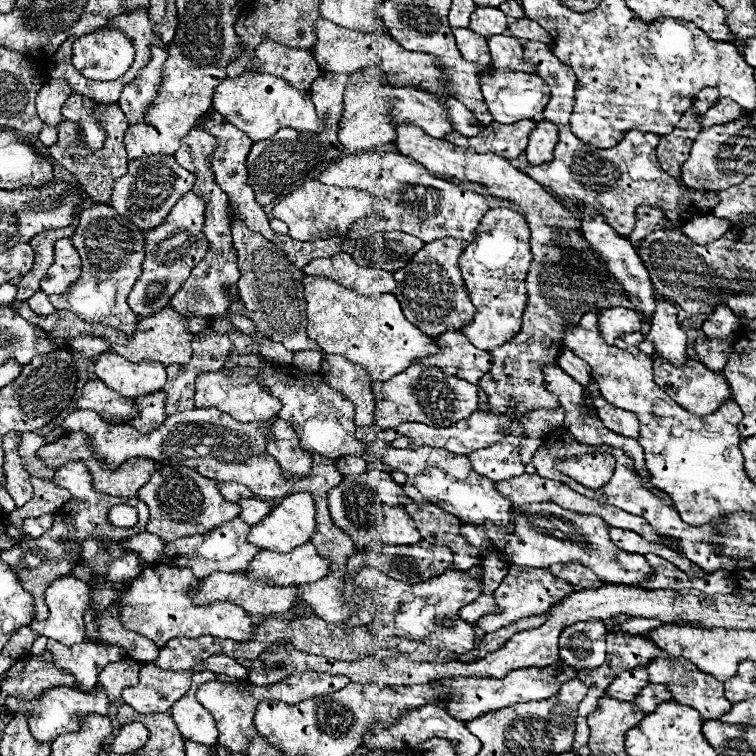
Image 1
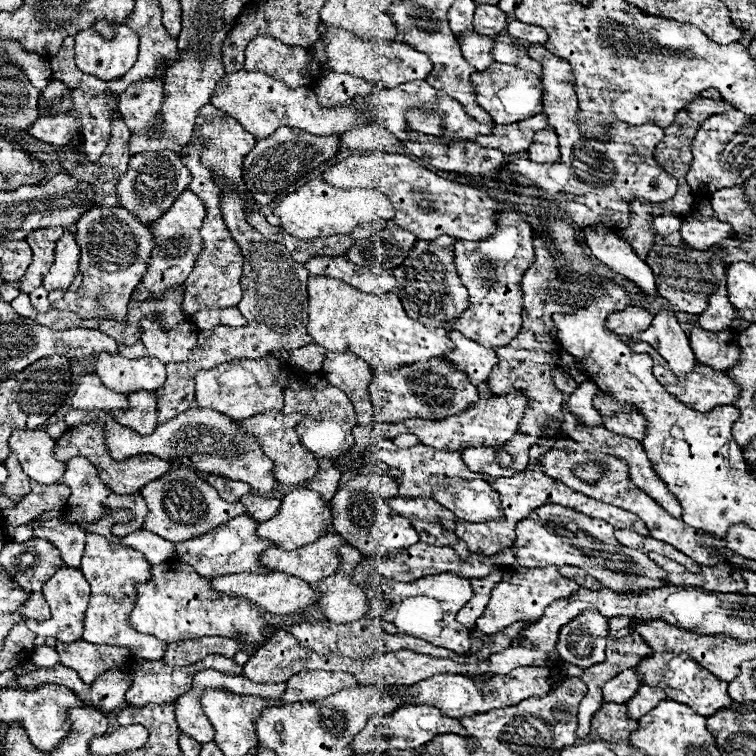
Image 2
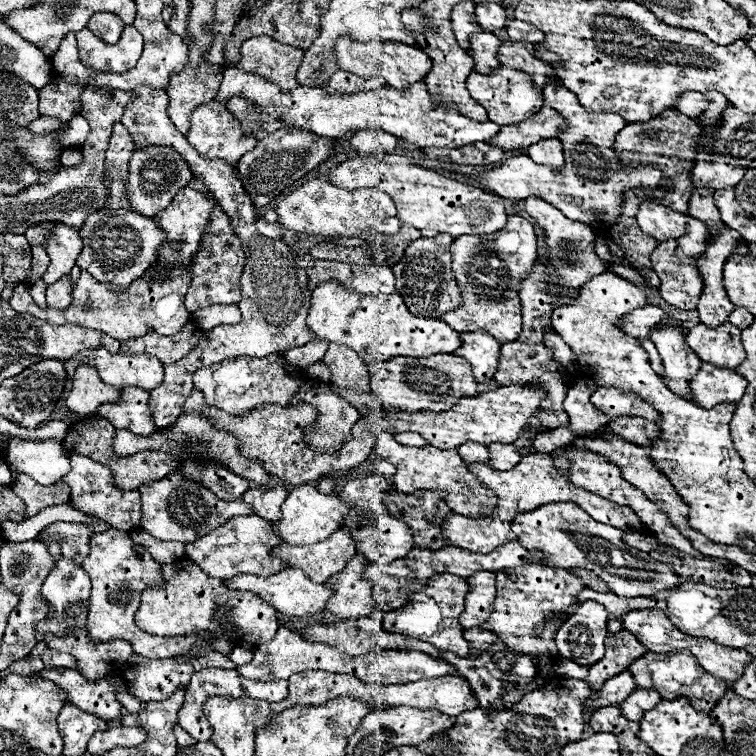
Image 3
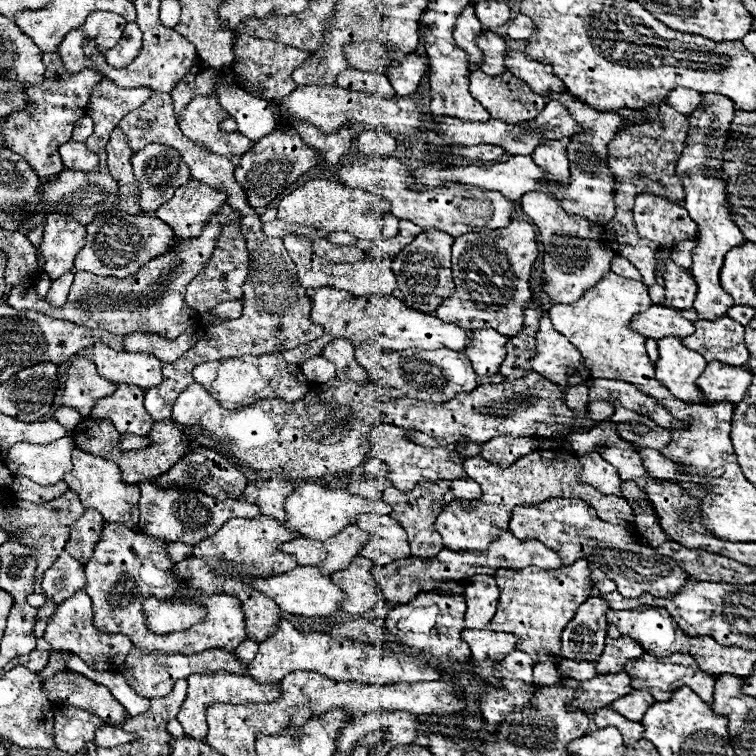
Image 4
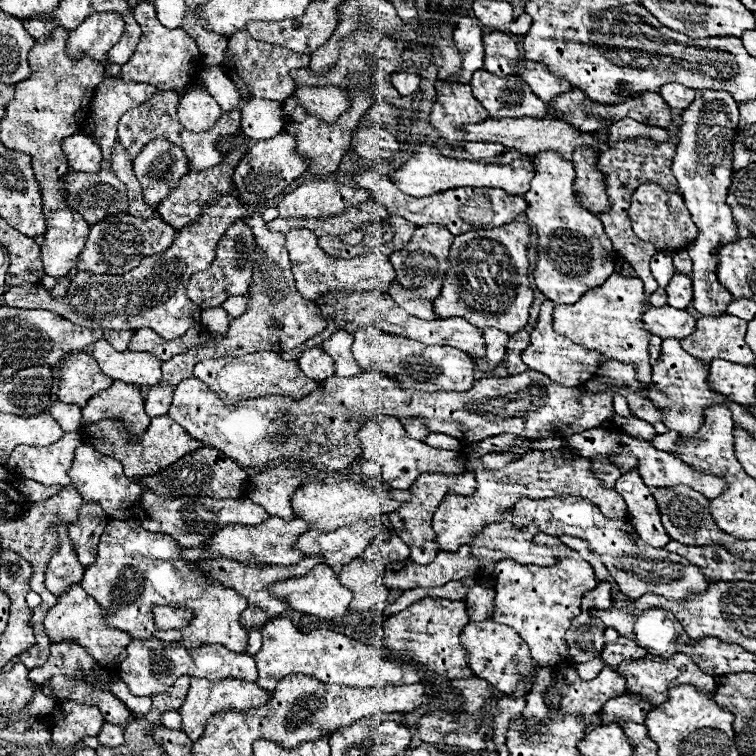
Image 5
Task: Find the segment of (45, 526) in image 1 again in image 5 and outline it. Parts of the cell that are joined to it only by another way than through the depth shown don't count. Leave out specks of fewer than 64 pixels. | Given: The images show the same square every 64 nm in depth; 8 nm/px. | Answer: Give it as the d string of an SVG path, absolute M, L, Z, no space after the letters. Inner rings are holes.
M82 502L76 522L70 524L70 540L82 566L92 566L98 556L98 542L108 524L108 516L96 502Z

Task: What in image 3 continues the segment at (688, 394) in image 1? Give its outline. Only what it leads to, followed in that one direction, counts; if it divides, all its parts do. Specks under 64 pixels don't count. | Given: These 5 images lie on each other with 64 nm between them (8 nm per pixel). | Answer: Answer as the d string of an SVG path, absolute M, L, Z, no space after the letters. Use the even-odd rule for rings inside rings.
M640 338L640 344L644 344L644 350L650 354L650 362L652 362L652 368L662 374L662 366L660 366L660 355L656 349L656 346L652 344L652 340L648 338ZM704 362L696 378L692 378L692 402L702 408L712 408L716 404L736 404L742 400L748 380L734 372L732 368L716 368Z

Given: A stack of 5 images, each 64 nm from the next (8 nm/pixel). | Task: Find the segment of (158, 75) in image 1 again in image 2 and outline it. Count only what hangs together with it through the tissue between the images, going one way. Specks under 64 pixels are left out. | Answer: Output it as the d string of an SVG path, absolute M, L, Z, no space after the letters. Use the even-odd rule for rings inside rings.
M140 80L128 86L120 94L120 114L124 124L130 128L130 132L136 134L150 134L152 130L158 130L158 134L166 134L160 118L164 102L162 82L160 80Z

